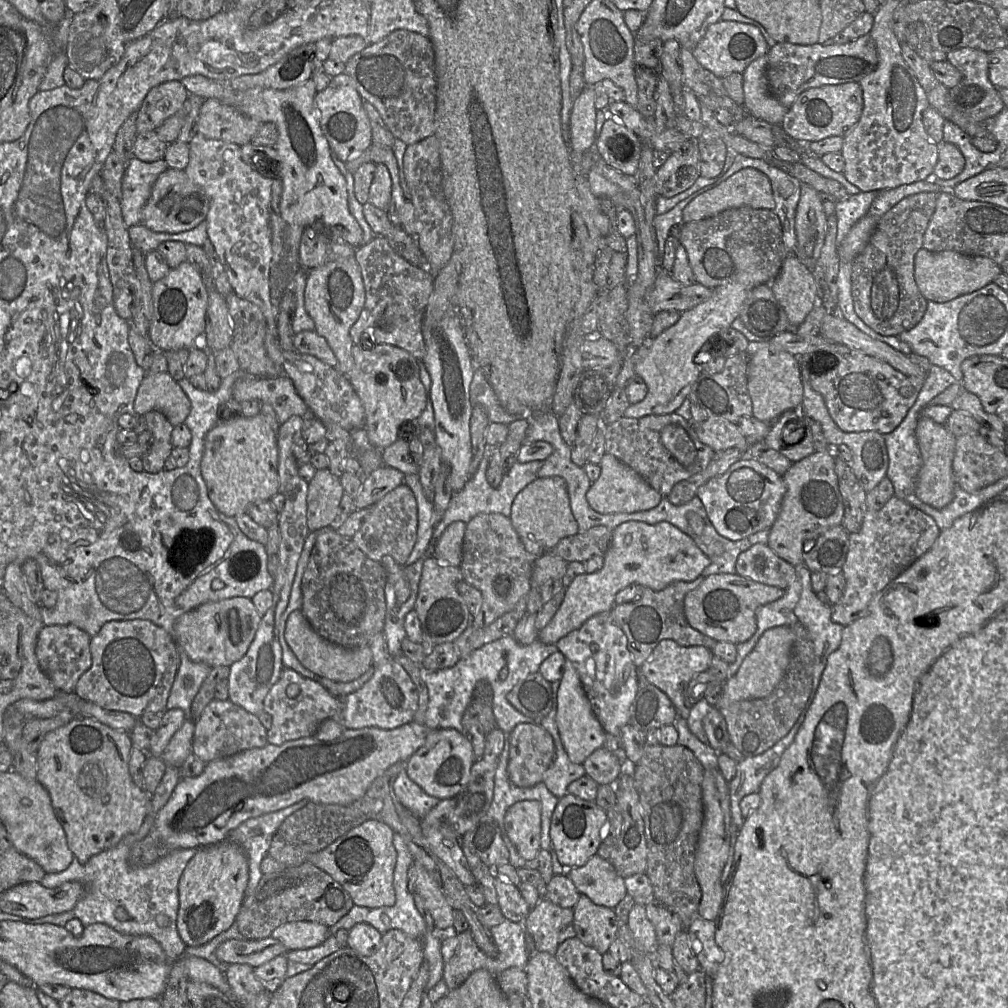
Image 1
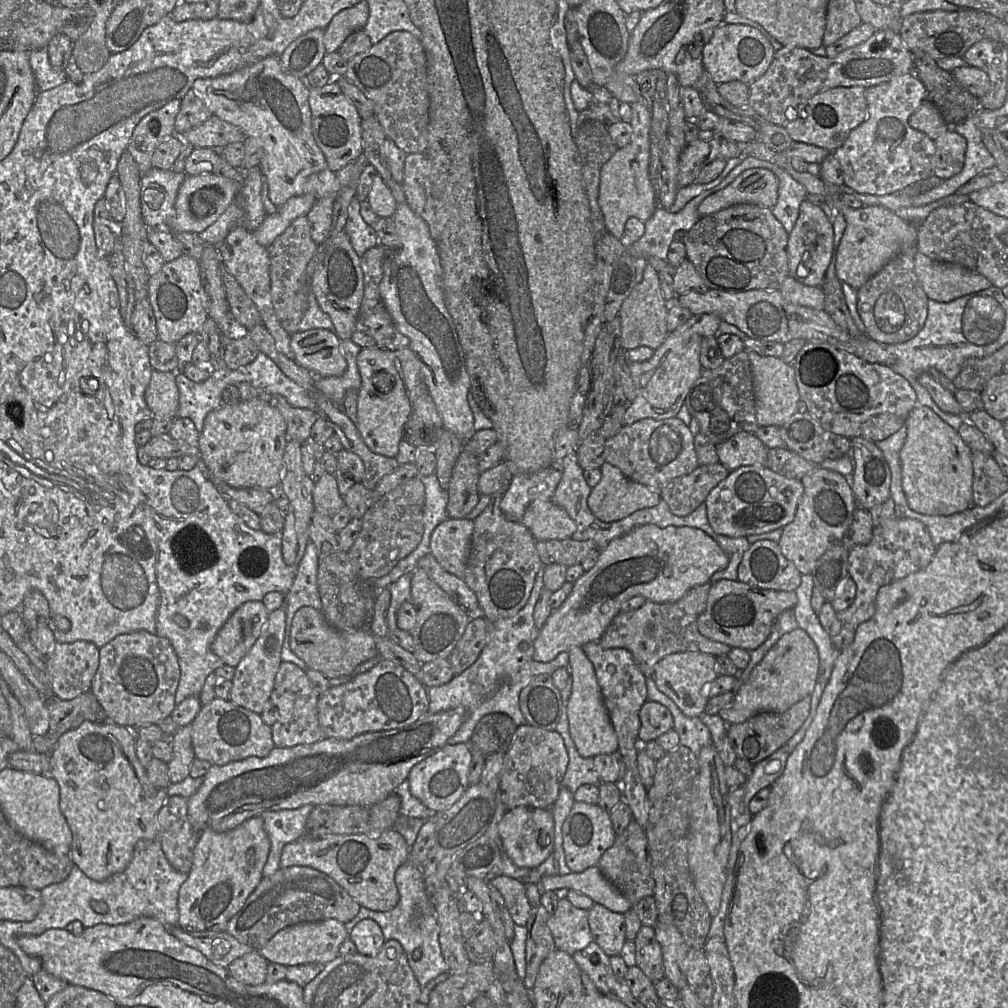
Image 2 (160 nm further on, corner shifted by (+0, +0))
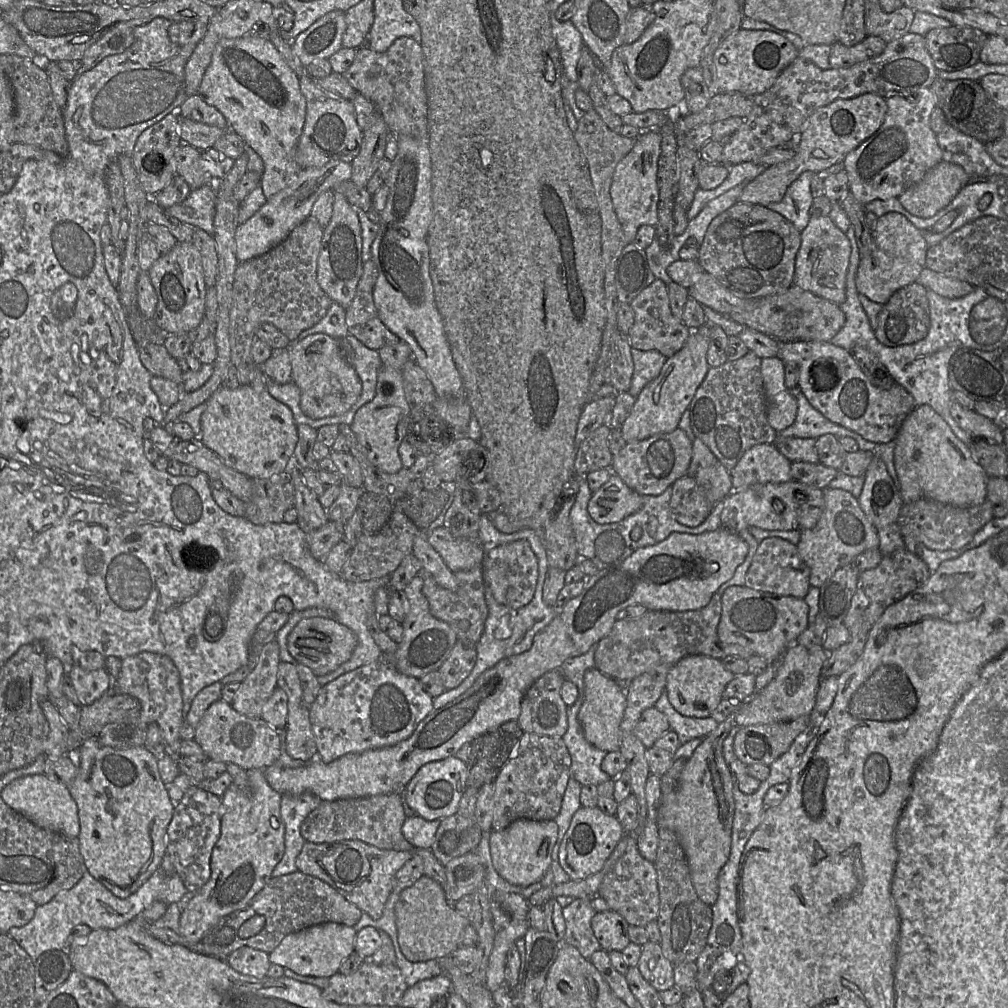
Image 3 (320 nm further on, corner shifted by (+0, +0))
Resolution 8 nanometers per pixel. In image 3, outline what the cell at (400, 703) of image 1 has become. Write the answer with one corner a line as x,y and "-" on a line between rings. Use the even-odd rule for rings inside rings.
382,658
321,686
309,706
309,721
319,759
329,763
347,753
392,746
407,739
433,710
433,698
422,689
419,679
400,673

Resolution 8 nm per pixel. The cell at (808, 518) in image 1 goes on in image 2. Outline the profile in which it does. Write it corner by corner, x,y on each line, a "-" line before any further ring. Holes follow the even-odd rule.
816,467
801,479
804,487
794,520
782,528
778,542
783,555
792,561
802,575
811,575
816,561
832,546
842,543
853,521
857,501
850,479
840,473

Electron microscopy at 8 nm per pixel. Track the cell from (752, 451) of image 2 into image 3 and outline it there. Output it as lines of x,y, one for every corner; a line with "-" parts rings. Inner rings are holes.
757,444
748,449
730,471
734,491
754,484
784,483
793,480
791,461
774,444

